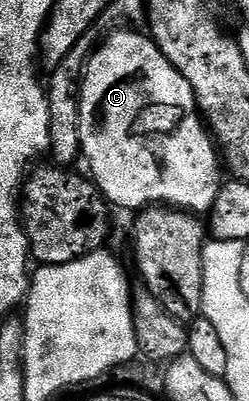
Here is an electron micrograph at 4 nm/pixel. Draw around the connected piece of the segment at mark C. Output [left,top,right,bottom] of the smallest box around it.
[80,28,224,216]

